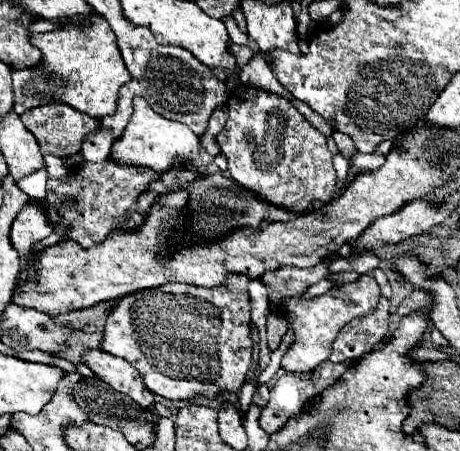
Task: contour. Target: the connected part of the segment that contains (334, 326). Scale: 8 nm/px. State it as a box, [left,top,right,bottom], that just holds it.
[281,275,379,373]

